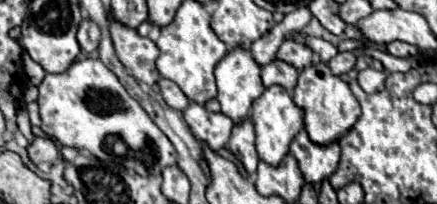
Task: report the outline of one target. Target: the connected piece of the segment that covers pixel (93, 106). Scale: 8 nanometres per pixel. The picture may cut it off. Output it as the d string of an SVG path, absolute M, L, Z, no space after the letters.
M88 57L84 61L72 63L64 73L46 75L40 83L40 117L42 117L42 131L66 147L88 149L100 161L114 161L124 165L126 169L134 169L138 175L158 175L164 167L172 167L176 163L176 151L166 139L166 135L156 127L156 123L146 115L146 111L132 99L118 77L96 57Z

